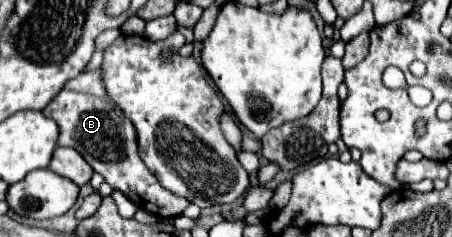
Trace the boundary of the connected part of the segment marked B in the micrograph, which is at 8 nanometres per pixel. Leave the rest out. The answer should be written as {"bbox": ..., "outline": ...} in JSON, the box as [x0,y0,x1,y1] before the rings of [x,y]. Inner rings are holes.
{"bbox":[42,69,190,217],"outline":[[[102,69],[84,71],[82,75],[66,83],[66,87],[50,101],[50,105],[42,113],[54,119],[60,127],[58,145],[74,147],[78,153],[82,153],[90,167],[100,173],[112,189],[118,189],[126,197],[130,197],[136,207],[146,209],[158,217],[178,217],[190,205],[188,199],[162,189],[158,179],[140,159],[138,143],[134,141],[134,125],[130,123],[130,119],[126,119],[126,115],[122,115],[122,109],[116,107],[116,103],[106,95]]]}

